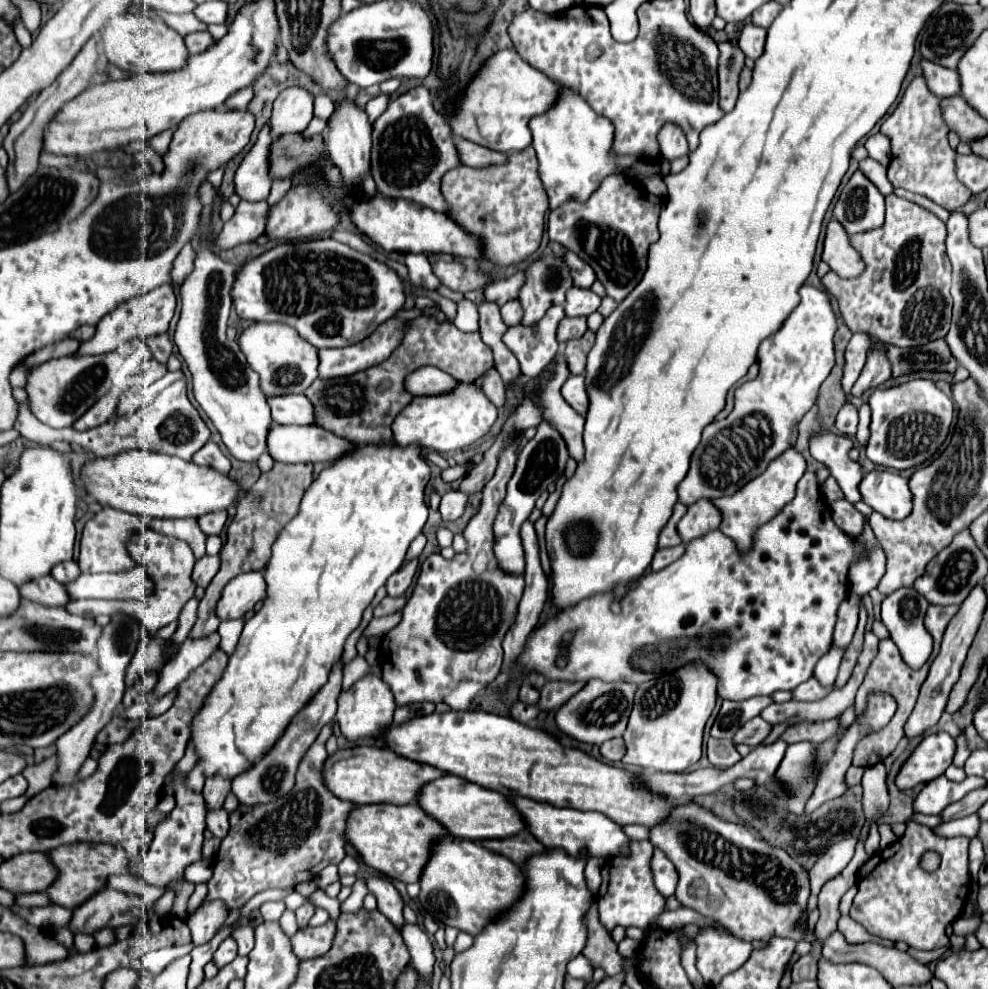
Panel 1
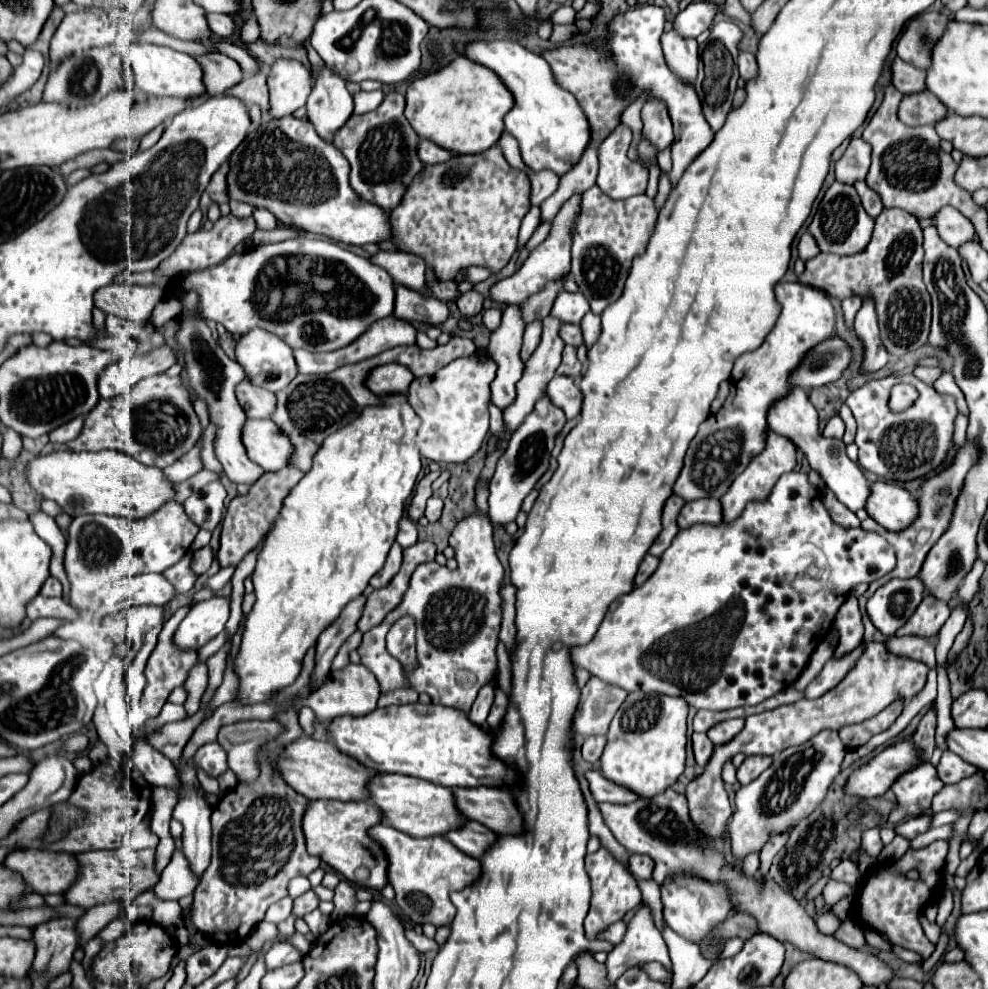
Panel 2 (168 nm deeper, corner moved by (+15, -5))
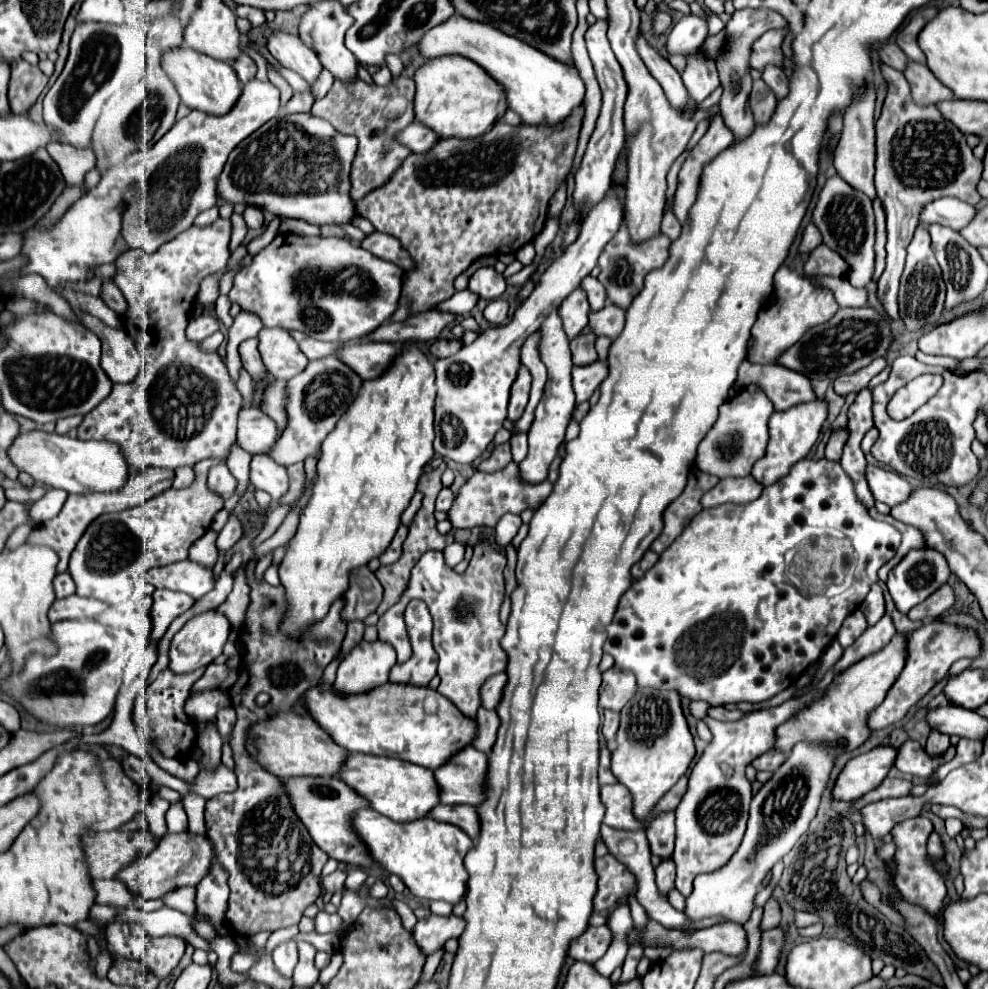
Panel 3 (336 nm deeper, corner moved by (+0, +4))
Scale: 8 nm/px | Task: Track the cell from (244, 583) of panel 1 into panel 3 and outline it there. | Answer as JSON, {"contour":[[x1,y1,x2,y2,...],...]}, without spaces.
{"contour":[[208,610,204,614,198,614,196,618,188,620,172,638,170,648,168,648,168,668,176,674,184,674,184,672,192,672,196,668,208,666,218,654,222,654,224,642,228,638,230,632,230,622,226,616]]}

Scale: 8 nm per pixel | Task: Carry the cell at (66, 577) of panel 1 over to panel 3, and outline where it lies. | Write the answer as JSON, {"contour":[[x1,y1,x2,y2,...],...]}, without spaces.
{"contour":[[68,572,56,574,56,578,54,578,54,592,56,592,56,598,68,598,68,596,72,596,76,592,74,580,70,578]]}

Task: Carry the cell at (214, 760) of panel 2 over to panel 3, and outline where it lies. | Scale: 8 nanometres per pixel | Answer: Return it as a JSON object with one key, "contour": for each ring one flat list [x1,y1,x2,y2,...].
{"contour":[[232,704,226,706,226,708,222,708,222,710,216,714,216,724,220,726,220,734,224,736,224,740,228,740,228,734,230,734,230,730,232,730,234,722,236,722,236,710,234,710]]}

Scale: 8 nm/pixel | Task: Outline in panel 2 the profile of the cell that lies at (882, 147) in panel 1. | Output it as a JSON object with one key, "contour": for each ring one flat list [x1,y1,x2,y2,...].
{"contour":[[851,139,843,157,835,163,835,177,841,183,865,179,871,165,871,147,863,139]]}

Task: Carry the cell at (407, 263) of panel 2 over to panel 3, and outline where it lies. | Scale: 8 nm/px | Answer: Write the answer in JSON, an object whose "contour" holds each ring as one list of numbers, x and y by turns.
{"contour":[[372,232,368,234,360,246,368,252,372,252,374,256,382,258,382,260,388,260,388,262,394,262,396,266,408,270,412,268,412,260,408,258,408,252,400,246,400,242,388,234,382,234,382,232]]}

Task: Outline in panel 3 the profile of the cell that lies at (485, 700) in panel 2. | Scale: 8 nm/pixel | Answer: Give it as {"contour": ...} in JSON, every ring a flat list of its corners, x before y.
{"contour":[[480,708,478,716,476,716,476,726,478,728,476,728,476,738,474,738,474,748,484,752,484,754,490,754,490,750,496,742,496,730,500,726,496,712]]}

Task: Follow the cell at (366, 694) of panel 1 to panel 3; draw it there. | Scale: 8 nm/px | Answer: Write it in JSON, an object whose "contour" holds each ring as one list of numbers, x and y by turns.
{"contour":[[362,640,360,644,356,644,340,662,338,672,336,672,336,682,334,688,340,694,356,694,356,692,364,692,364,690,372,690,376,686,382,686,388,680,388,670,396,664,396,652,388,642,382,640,374,640,374,642,366,642]]}

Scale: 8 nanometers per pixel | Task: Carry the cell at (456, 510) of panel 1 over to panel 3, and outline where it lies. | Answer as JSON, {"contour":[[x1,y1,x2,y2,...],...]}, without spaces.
{"contour":[[442,488,440,494,438,494,438,498,436,498,436,510,440,510,440,512,448,512,450,506,452,506,452,502,454,502,454,494,452,494,452,490,450,490,450,488]]}

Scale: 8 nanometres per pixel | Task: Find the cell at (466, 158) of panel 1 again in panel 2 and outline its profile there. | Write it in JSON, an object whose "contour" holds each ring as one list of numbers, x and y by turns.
{"contour":[[423,139,423,141,421,141,421,147,419,147,419,155,421,155,421,161,423,161,425,165,429,165,429,163,431,163,431,165,439,165,439,163,449,161,455,153,443,149,443,147,439,147,439,145,435,145,433,141]]}

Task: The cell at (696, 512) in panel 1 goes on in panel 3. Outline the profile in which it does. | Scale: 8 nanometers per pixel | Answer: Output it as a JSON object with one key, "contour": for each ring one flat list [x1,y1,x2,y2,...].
{"contour":[[744,476,744,478,724,478,712,490,708,490,704,494,702,506,704,508,712,508,712,506,726,504,726,502,746,504,746,502,756,500,760,496,762,488,764,486,760,482,756,482,752,476]]}

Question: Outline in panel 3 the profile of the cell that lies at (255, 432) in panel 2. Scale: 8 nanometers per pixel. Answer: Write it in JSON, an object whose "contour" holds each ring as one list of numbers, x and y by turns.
{"contour":[[258,406,242,408,238,414,236,444,250,454,264,454,276,444,276,424]]}

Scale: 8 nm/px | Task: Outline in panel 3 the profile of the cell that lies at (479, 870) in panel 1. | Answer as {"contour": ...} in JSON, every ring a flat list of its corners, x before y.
{"contour":[[360,808,352,814,352,830,366,844,370,858,388,874,400,876,414,896,450,904,458,904,464,898,462,860,472,848,472,840,460,828,428,816,414,822,394,822,372,808]]}

